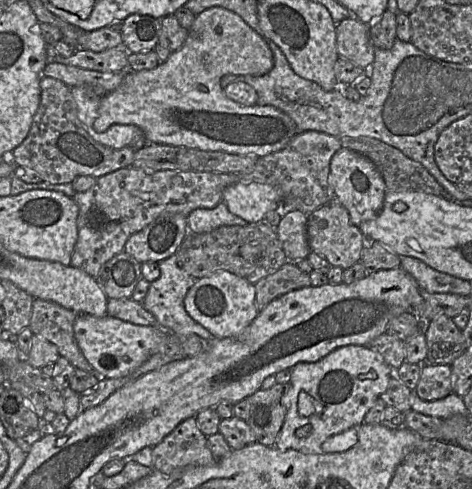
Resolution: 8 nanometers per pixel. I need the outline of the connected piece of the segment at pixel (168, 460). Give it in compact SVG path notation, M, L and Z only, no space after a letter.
M195 416L179 423L160 443L152 447L153 470L170 473L186 466L211 466L217 459L208 447L207 436L197 426Z

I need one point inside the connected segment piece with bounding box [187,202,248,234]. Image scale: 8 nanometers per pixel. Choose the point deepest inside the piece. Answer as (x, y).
(202, 220)

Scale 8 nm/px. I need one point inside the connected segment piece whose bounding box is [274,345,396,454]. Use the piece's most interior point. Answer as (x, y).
(344, 385)

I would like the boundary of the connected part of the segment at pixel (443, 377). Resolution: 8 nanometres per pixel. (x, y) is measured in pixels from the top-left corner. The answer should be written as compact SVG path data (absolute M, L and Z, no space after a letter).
M431 363L422 364L416 395L425 401L440 400L452 391L451 366Z

